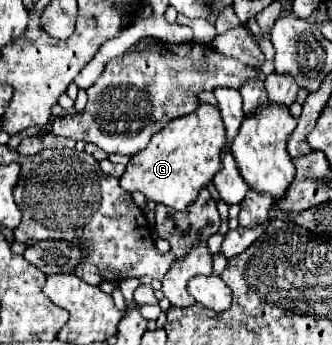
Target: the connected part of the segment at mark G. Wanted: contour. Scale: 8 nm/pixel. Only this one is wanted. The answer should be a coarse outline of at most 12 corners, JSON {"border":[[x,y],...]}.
{"border":[[200,103],[120,177],[126,193],[184,211],[220,169],[226,129]]}

